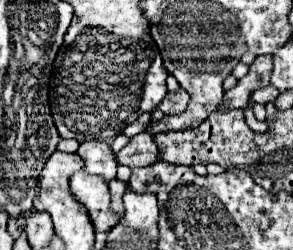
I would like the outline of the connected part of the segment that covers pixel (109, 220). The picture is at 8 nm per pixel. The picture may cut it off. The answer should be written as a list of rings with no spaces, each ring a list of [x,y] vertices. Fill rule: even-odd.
[[[82,170],[74,172],[74,176],[70,176],[70,192],[88,210],[96,232],[108,232],[118,222],[118,216],[110,210],[108,186],[100,176]]]

